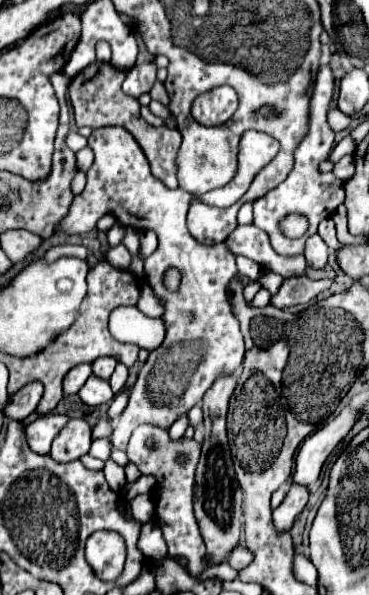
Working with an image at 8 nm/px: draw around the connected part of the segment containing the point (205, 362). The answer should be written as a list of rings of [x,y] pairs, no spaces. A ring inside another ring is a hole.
[[[98,128],[90,134],[88,146],[94,152],[94,164],[86,172],[86,188],[82,194],[74,196],[60,228],[66,234],[86,234],[94,230],[96,222],[106,214],[114,214],[116,218],[118,214],[134,214],[134,228],[154,230],[158,234],[158,250],[144,260],[144,276],[156,296],[166,300],[166,312],[162,316],[166,322],[166,338],[160,348],[150,352],[132,388],[128,406],[112,432],[114,448],[126,450],[138,424],[152,422],[170,428],[180,414],[200,404],[218,376],[232,374],[242,364],[244,340],[228,300],[228,284],[238,270],[234,254],[224,242],[202,246],[190,236],[186,230],[186,212],[194,196],[180,188],[168,188],[154,178],[142,148],[126,128]],[[170,268],[178,268],[182,274],[176,292],[164,286],[164,272]]]

